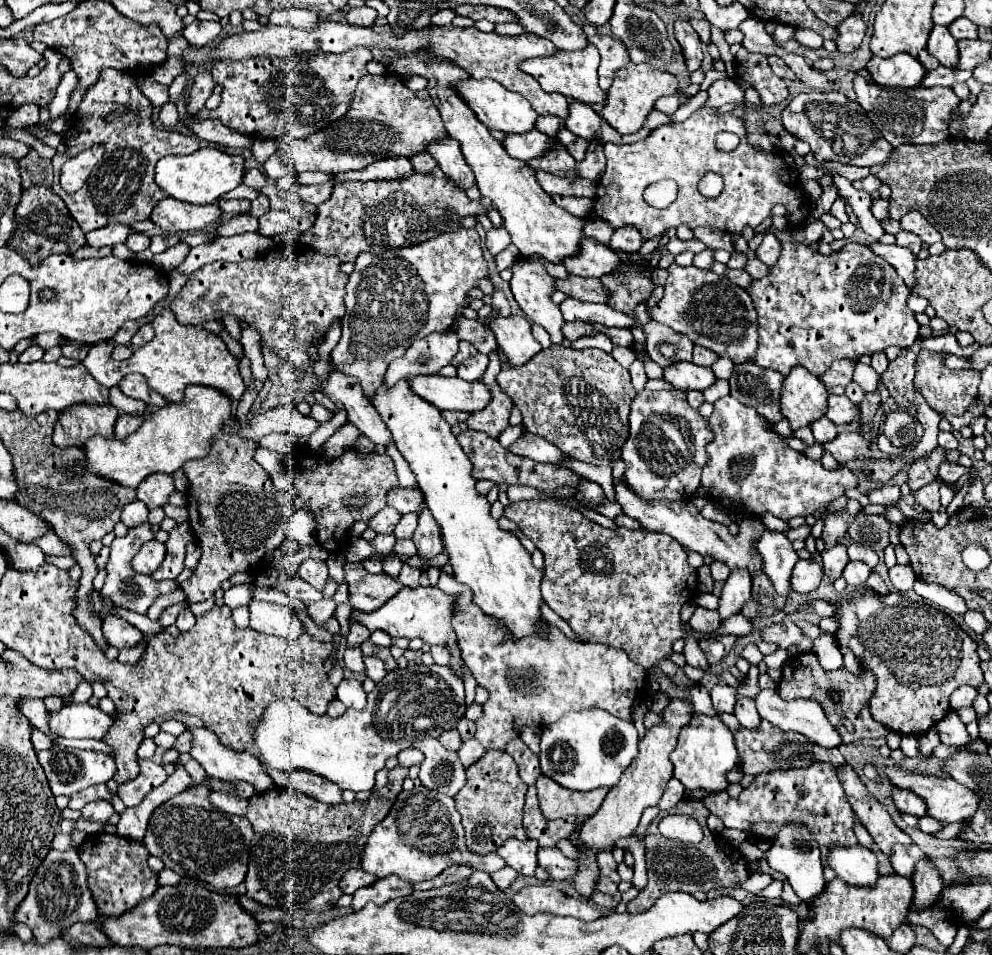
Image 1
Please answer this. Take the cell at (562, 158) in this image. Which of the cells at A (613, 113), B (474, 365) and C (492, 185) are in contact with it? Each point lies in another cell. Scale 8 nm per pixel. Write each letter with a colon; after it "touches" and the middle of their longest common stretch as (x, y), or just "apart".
A: apart
B: apart
C: touches (530, 167)

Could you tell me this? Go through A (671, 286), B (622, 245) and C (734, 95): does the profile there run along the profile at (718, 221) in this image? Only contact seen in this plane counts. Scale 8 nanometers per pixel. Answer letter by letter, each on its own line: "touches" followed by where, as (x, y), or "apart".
A: apart
B: touches (633, 227)
C: touches (712, 106)

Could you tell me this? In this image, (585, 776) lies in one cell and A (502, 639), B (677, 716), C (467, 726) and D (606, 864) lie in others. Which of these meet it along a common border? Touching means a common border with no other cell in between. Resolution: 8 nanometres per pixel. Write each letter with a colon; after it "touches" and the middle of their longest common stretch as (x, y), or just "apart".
A: touches (589, 708)
B: touches (629, 765)
C: apart
D: apart

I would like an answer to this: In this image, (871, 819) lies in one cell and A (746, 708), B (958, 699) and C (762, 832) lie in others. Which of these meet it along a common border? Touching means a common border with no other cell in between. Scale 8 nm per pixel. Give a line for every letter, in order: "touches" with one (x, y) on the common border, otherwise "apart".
A: apart
B: apart
C: touches (844, 791)

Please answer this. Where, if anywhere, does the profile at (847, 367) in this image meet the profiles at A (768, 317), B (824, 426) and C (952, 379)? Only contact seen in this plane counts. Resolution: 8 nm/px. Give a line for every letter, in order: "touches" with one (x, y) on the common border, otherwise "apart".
A: touches (838, 359)
B: apart
C: apart

